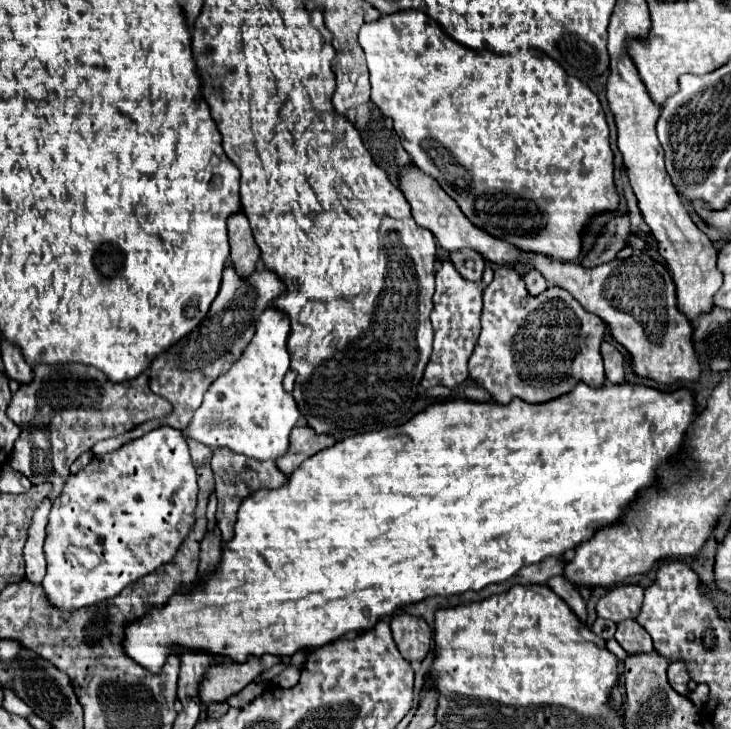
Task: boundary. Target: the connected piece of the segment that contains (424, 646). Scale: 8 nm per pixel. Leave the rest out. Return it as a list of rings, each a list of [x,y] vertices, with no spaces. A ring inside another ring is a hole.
[[[393,615],[391,619],[393,639],[407,661],[425,659],[431,649],[431,627],[423,617],[415,615]]]

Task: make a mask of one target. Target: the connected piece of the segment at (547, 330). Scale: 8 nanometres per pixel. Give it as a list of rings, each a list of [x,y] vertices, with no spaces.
[[[497,267],[495,269],[495,277],[493,281],[487,285],[487,289],[483,291],[483,315],[481,315],[481,323],[483,323],[483,329],[481,329],[481,335],[479,335],[479,341],[475,345],[475,351],[469,359],[469,377],[475,385],[483,387],[485,391],[491,393],[491,397],[497,401],[497,403],[509,403],[513,397],[519,397],[527,403],[543,403],[543,401],[549,401],[549,399],[555,399],[563,393],[569,393],[579,381],[591,385],[591,387],[601,387],[605,383],[605,371],[603,371],[603,355],[601,355],[601,343],[603,343],[603,337],[605,337],[605,323],[601,317],[585,311],[581,307],[581,303],[571,295],[567,293],[565,289],[561,287],[549,287],[545,289],[541,295],[529,295],[527,293],[527,287],[525,287],[525,281],[523,277],[513,271],[511,267]]]

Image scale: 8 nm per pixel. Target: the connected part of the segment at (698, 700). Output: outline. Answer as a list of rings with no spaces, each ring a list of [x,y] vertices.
[[[699,683],[699,685],[695,687],[695,691],[691,691],[687,697],[689,697],[695,705],[705,705],[707,699],[709,699],[709,687],[707,687],[705,683]]]

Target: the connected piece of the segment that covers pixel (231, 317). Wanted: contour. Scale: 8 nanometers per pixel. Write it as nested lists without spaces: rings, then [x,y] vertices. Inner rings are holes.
[[[227,263],[223,269],[223,283],[221,283],[219,295],[211,303],[207,319],[201,321],[201,325],[197,329],[193,329],[185,339],[181,339],[169,351],[165,351],[161,357],[157,357],[157,361],[153,361],[153,365],[151,365],[149,387],[153,393],[171,401],[173,413],[169,417],[165,417],[165,421],[141,423],[137,429],[131,429],[129,433],[123,433],[121,437],[99,441],[91,451],[95,455],[115,451],[115,449],[123,447],[125,443],[143,437],[145,433],[153,431],[159,425],[171,425],[175,429],[185,429],[193,417],[193,411],[197,411],[197,407],[201,405],[203,395],[207,393],[209,385],[239,361],[241,353],[245,351],[245,347],[249,345],[249,341],[255,335],[257,319],[283,293],[285,293],[285,283],[281,281],[281,277],[275,271],[263,269],[263,271],[253,271],[249,277],[241,277],[235,271],[235,265]]]

